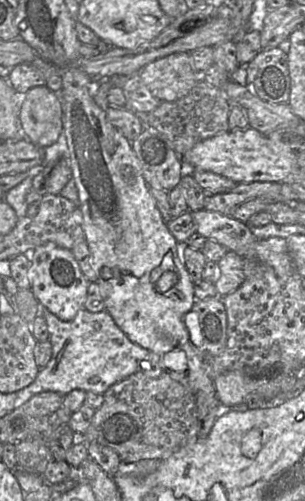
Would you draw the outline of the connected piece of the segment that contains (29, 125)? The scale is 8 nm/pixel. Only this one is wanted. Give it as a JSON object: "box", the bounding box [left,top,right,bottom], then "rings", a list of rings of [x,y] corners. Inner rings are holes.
{"box":[19,85,63,147],"rings":[[[46,85],[31,88],[22,96],[19,120],[26,139],[39,147],[51,146],[63,129],[61,102]]]}

